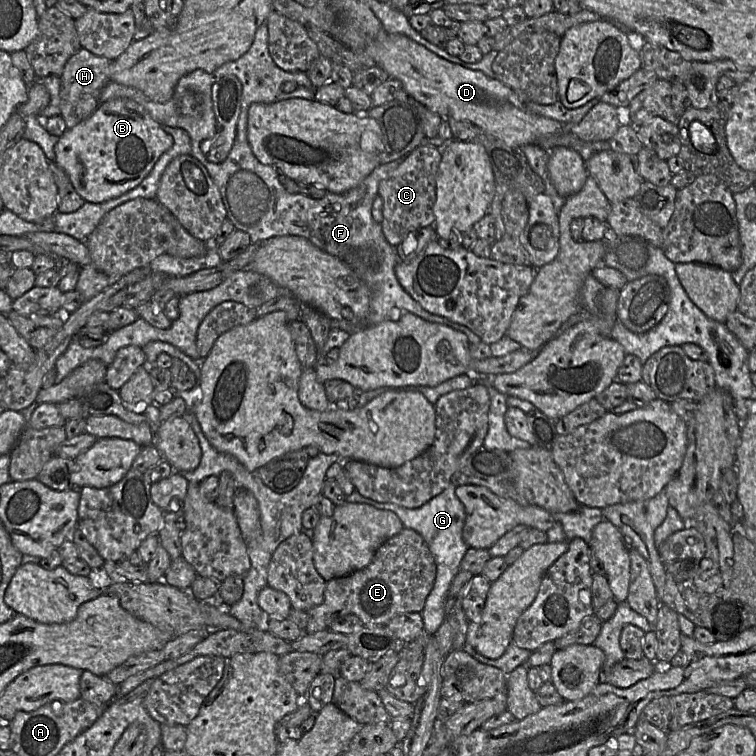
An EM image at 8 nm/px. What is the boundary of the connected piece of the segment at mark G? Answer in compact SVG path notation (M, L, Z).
M450 485L439 495L432 498L419 508L408 509L398 506L393 503L380 503L370 498L362 496L359 492L354 492L347 496L347 503L362 503L368 504L380 510L387 510L395 513L401 520L405 529L412 529L419 533L428 545L435 563L436 563L436 578L433 589L429 593L425 606L421 612L424 622L424 635L433 636L440 625L445 620L445 602L450 585L460 571L460 563L469 549L464 542L462 533L465 521L465 508L455 494L456 487Z

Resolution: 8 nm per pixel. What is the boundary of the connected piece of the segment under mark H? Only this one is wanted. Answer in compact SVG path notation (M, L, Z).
M81 48L66 62L62 74L60 88L60 116L68 129L88 118L100 105L100 94L110 82L110 66L112 61L96 56L85 48Z

